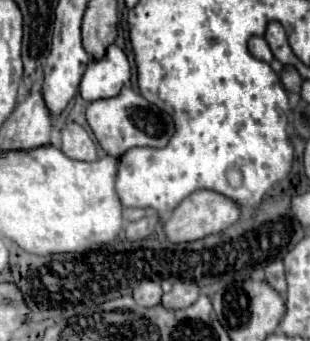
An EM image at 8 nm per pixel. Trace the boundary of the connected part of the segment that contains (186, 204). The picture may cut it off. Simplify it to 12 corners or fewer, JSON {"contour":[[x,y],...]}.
{"contour":[[217,192],[189,194],[163,222],[173,244],[227,230],[239,206]]}

